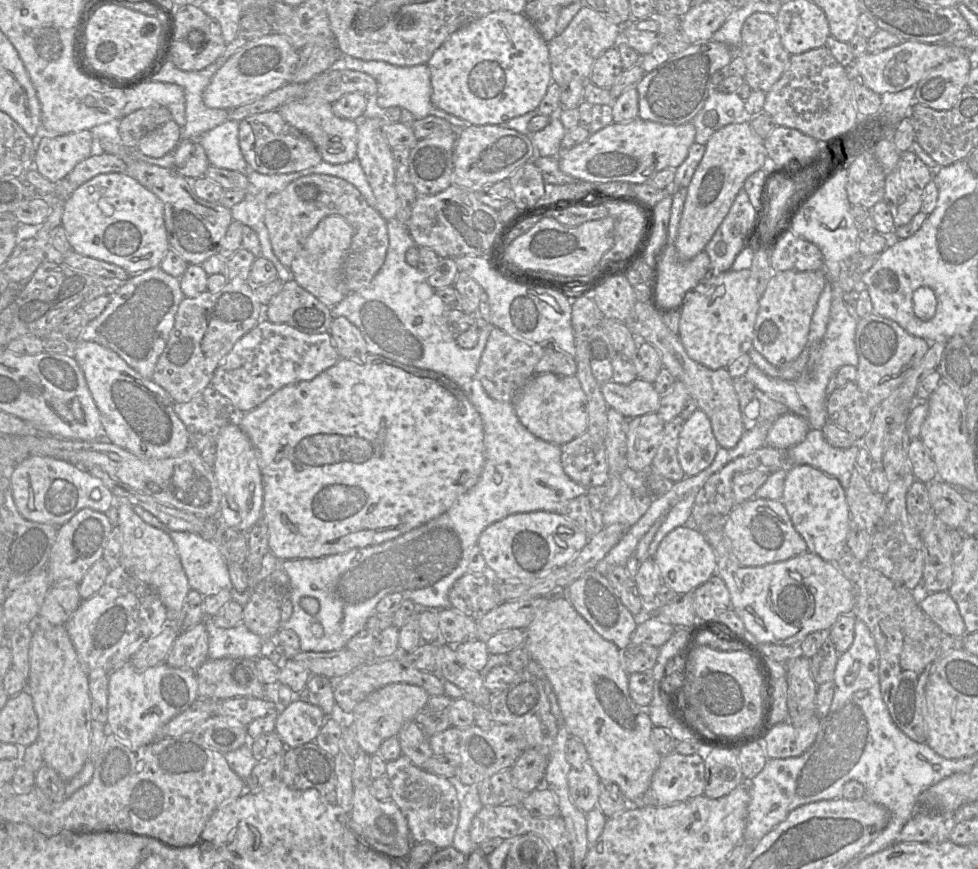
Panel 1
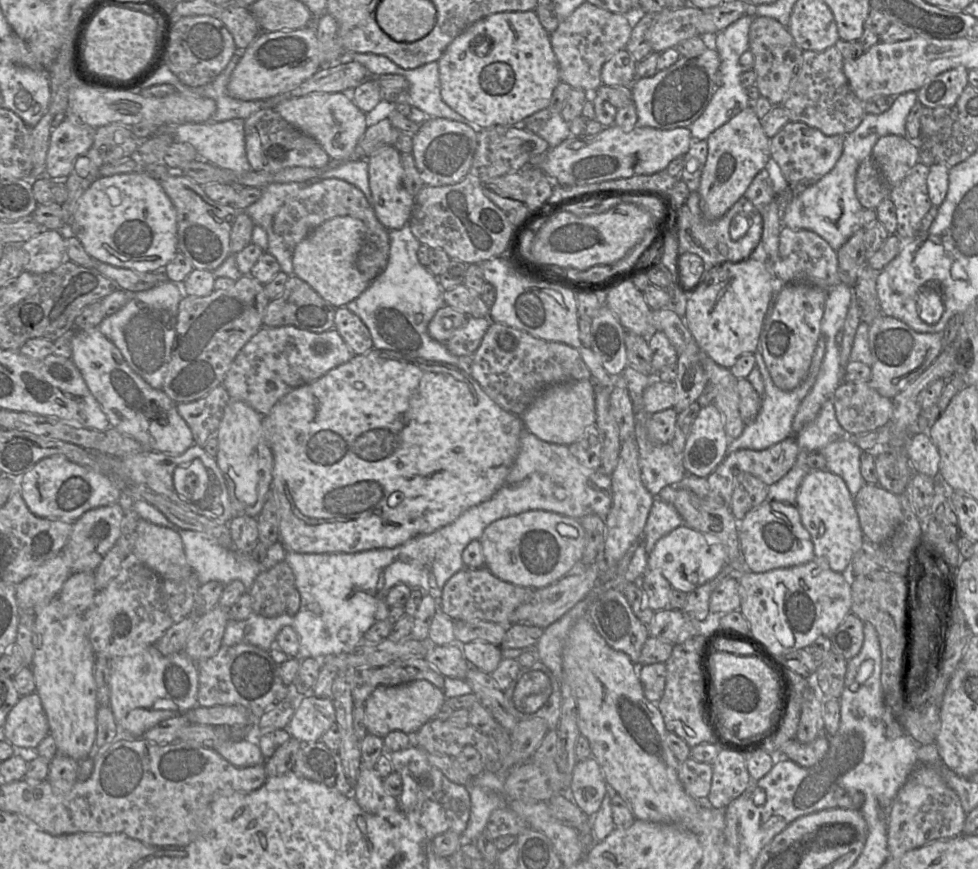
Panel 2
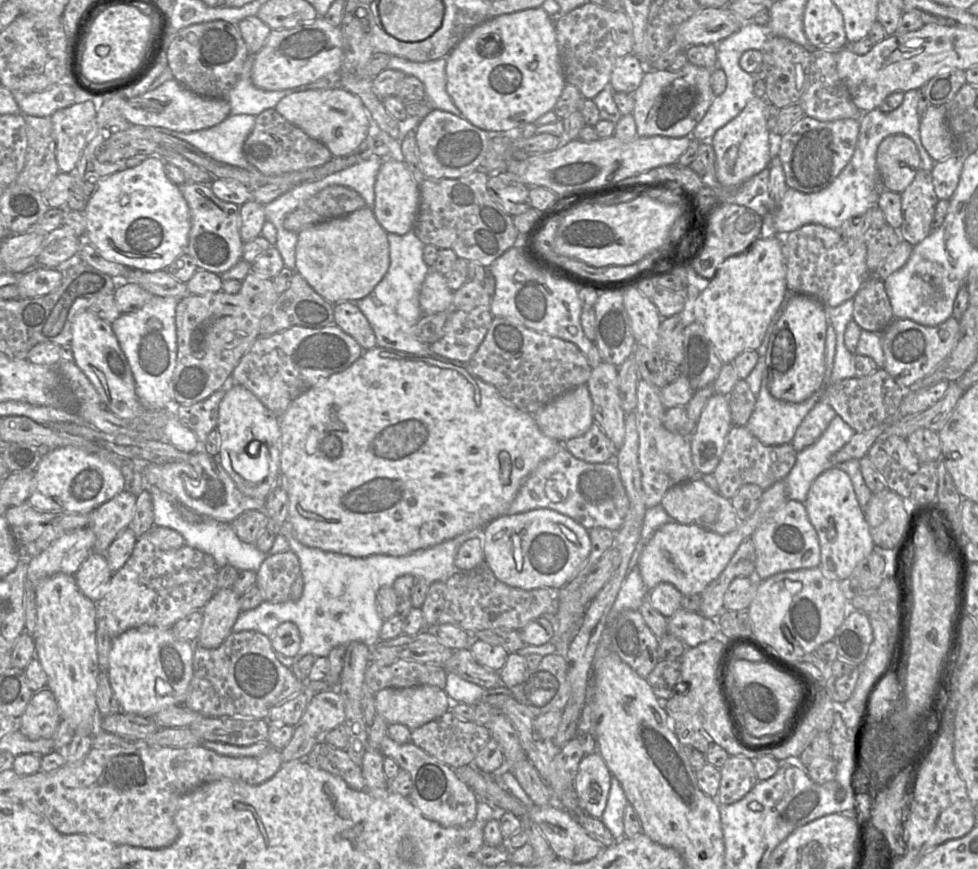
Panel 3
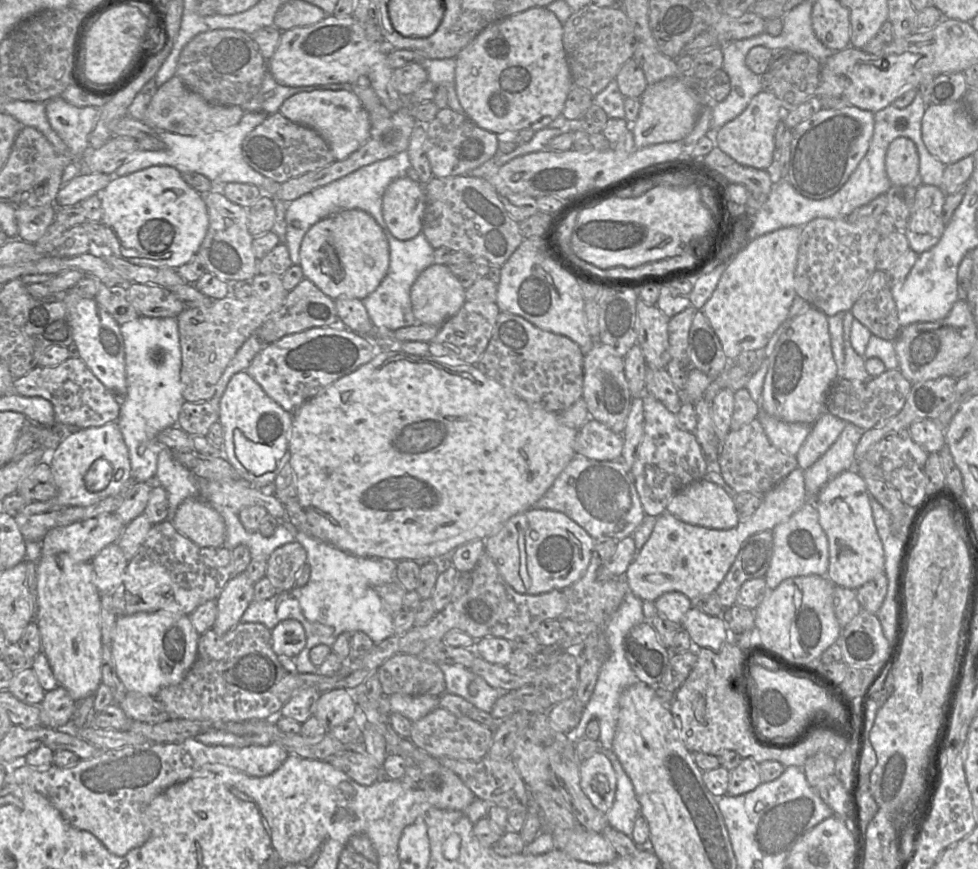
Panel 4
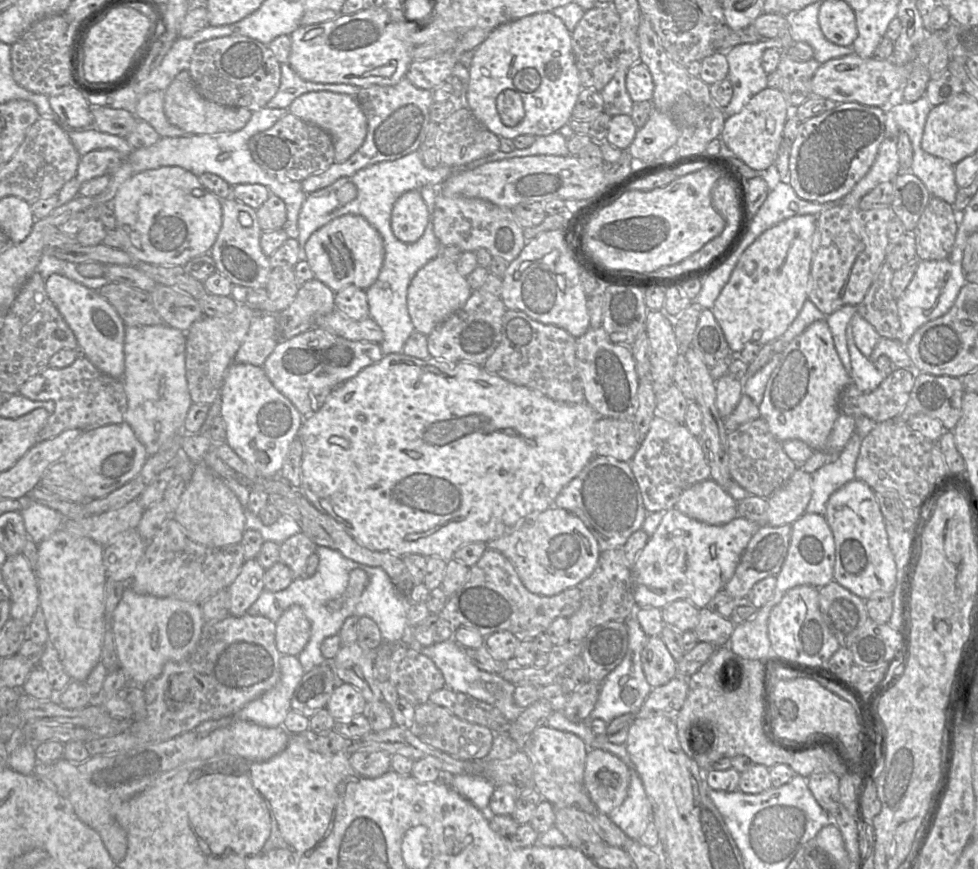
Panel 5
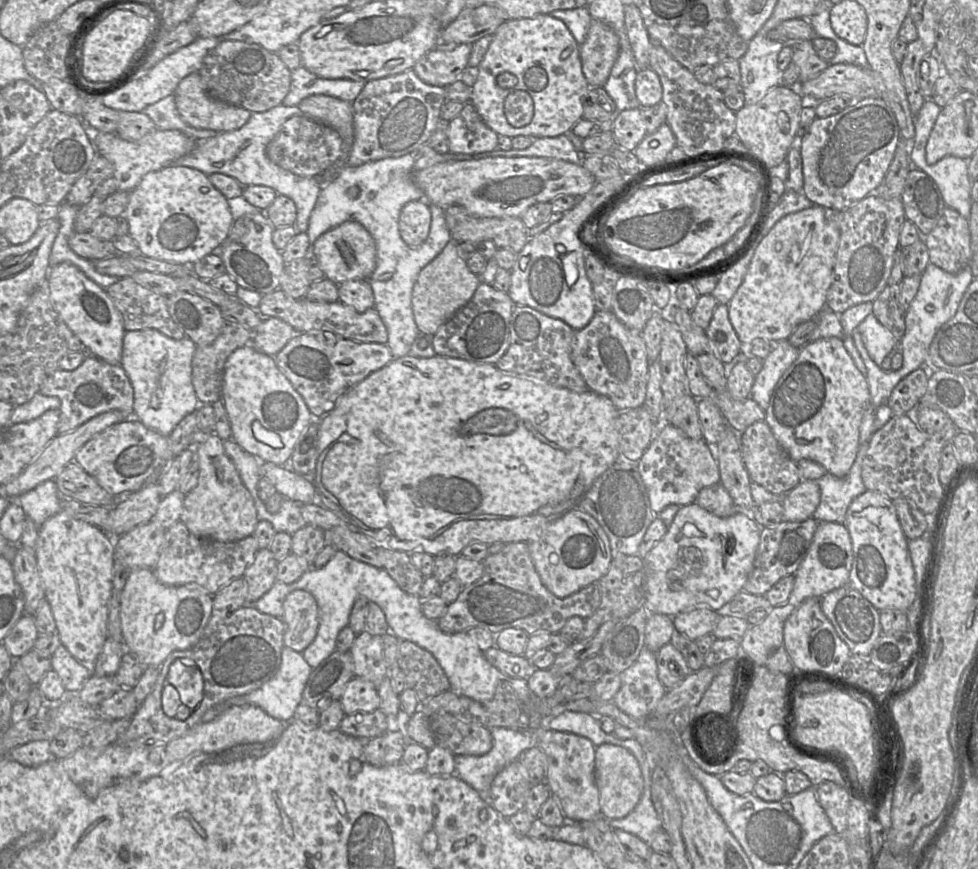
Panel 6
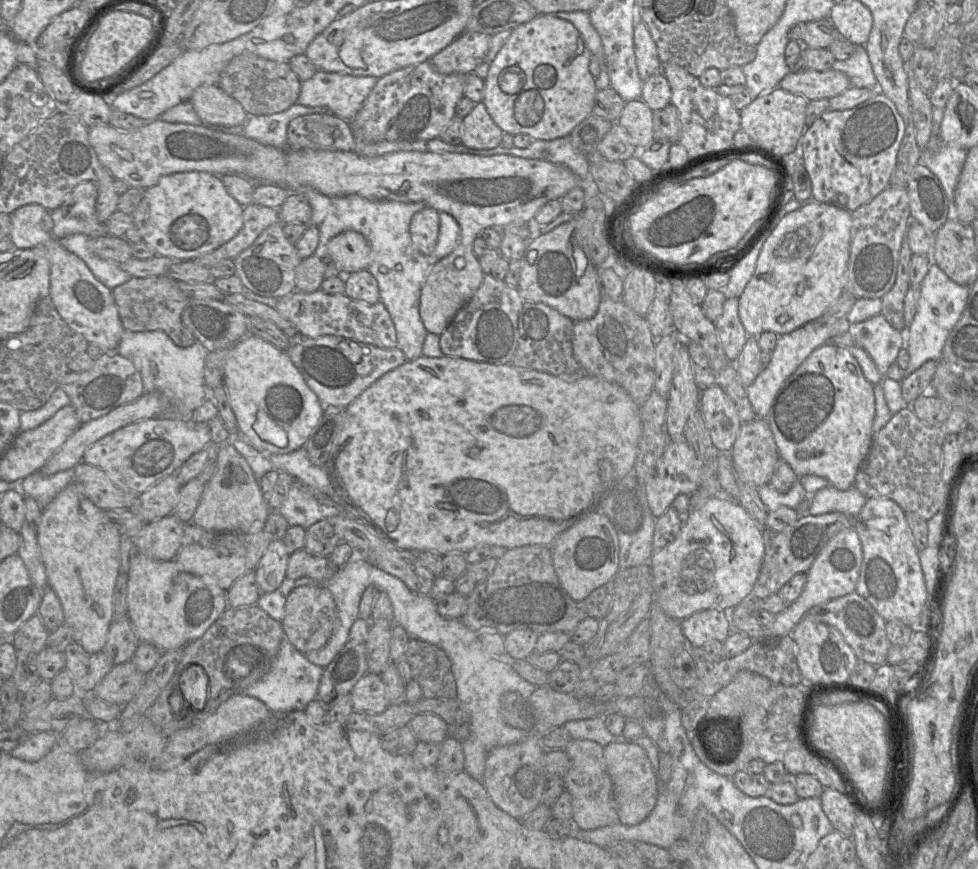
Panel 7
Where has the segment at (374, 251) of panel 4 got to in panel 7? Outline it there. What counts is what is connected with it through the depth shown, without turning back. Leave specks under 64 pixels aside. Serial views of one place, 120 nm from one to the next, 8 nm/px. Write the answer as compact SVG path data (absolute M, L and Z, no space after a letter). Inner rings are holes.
M354 230L334 236L327 249L342 275L368 269L370 265L371 248L366 238Z

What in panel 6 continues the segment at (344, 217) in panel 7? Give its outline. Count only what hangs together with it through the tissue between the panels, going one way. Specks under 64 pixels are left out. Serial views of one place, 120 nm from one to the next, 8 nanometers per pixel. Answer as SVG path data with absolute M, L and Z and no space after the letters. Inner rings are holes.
M405 157L380 163L364 163L358 167L349 167L346 165L338 166L338 169L338 173L322 186L316 204L311 212L306 231L309 238L309 247L304 258L315 258L313 246L315 240L330 229L349 220L356 221L363 225L372 235L376 244L376 267L369 278L375 298L374 308L378 311L387 329L387 345L389 346L393 357L401 358L407 356L414 340L420 333L412 309L412 293L414 285L420 271L435 259L451 240L451 234L445 219L445 211L442 208L437 208L432 204L429 204L432 215L429 235L423 244L417 247L411 247L403 241L400 235L399 217L402 208L408 202L425 200L423 191L413 180L413 174L424 168L416 168L416 162L414 163L412 157ZM353 185L358 186L360 189L360 194L356 199L350 199L346 195L346 190Z

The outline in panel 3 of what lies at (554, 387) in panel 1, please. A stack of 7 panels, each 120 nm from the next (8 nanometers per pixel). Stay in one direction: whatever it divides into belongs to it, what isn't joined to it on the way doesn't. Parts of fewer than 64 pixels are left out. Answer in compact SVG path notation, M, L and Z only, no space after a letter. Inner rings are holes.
M587 384L556 397L533 414L540 431L558 442L585 434L594 422Z

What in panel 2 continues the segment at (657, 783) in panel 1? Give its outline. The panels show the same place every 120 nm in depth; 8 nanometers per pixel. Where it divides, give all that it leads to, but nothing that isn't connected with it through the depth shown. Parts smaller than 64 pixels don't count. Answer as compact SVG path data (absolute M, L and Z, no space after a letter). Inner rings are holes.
M689 757L680 763L678 776L685 791L694 799L707 799L711 789L713 768L711 764Z

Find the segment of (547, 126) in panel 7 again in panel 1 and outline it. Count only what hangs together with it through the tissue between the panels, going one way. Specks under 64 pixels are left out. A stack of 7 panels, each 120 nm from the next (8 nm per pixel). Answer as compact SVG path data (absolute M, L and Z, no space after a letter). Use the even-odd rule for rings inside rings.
M498 10L465 25L448 37L427 65L433 105L474 126L500 125L536 110L552 82L548 42L523 12Z

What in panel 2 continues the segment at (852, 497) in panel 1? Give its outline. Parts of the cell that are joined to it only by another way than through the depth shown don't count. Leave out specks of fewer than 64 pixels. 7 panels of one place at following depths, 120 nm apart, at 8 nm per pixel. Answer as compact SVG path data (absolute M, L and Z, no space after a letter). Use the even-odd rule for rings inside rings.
M864 483L854 505L864 537L873 544L885 543L901 522L899 497L878 484Z

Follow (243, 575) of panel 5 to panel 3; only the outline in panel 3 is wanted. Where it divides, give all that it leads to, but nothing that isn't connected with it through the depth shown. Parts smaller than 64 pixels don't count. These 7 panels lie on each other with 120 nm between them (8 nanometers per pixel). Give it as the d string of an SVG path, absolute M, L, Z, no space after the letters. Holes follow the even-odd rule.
M231 588L217 590L201 610L203 622L194 644L206 649L219 647L241 613L239 601Z

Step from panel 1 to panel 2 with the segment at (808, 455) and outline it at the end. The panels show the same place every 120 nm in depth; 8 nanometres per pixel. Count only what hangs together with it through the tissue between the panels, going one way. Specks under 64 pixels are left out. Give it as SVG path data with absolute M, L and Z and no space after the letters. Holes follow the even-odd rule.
M847 436L833 441L820 450L826 459L826 470L840 476L853 498L864 485L860 473L862 450Z

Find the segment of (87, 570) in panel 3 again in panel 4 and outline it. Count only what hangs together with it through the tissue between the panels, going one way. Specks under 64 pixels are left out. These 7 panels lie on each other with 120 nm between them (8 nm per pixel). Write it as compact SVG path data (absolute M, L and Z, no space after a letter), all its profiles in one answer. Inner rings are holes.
M117 543L103 548L90 561L94 572L94 585L99 593L112 594L123 579L128 560Z

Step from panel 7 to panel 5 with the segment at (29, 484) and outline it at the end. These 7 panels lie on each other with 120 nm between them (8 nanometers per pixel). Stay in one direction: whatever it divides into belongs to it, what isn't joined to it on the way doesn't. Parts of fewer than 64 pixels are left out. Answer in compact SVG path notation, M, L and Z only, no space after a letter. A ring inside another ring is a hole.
M28 496L18 499L22 505L22 517L28 537L37 545L59 530L64 517L58 511L30 500Z

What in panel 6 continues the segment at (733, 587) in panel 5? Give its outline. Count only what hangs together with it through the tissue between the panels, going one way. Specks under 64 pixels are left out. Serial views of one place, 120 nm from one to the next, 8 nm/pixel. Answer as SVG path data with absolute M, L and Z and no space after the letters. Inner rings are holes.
M810 517L801 522L784 521L775 527L762 527L753 570L743 591L754 595L764 595L780 579L794 575L808 553L818 524L818 521Z

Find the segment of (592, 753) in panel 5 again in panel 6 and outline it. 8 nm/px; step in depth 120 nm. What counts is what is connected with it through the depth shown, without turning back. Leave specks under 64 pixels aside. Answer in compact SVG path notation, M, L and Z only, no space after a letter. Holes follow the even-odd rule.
M604 743L595 748L594 779L599 790L601 816L621 819L638 805L643 791L644 779L636 757L626 748Z

